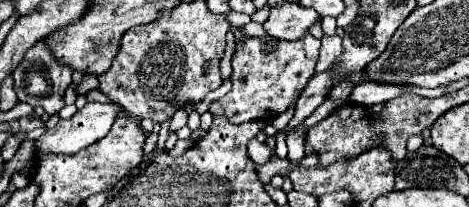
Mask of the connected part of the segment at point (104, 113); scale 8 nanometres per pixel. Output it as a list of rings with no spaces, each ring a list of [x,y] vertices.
[[[86,103],[82,109],[76,111],[74,117],[60,119],[54,129],[48,129],[36,141],[36,153],[46,151],[46,153],[70,153],[72,155],[72,153],[96,143],[98,139],[102,139],[110,131],[118,113],[120,113],[120,107],[116,103]]]

